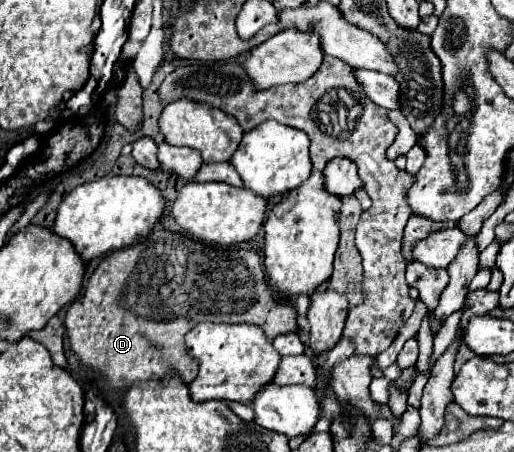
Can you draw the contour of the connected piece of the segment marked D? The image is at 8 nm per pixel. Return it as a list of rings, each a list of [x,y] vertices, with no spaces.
[[[155,229],[145,241],[107,255],[89,277],[81,299],[67,309],[65,321],[73,353],[85,367],[101,373],[111,387],[125,387],[133,381],[149,379],[163,381],[169,379],[171,369],[177,371],[185,383],[191,383],[199,363],[187,353],[185,335],[201,321],[255,323],[265,331],[269,341],[277,335],[299,333],[297,309],[289,301],[279,301],[269,287],[255,249],[207,245],[167,229]]]

